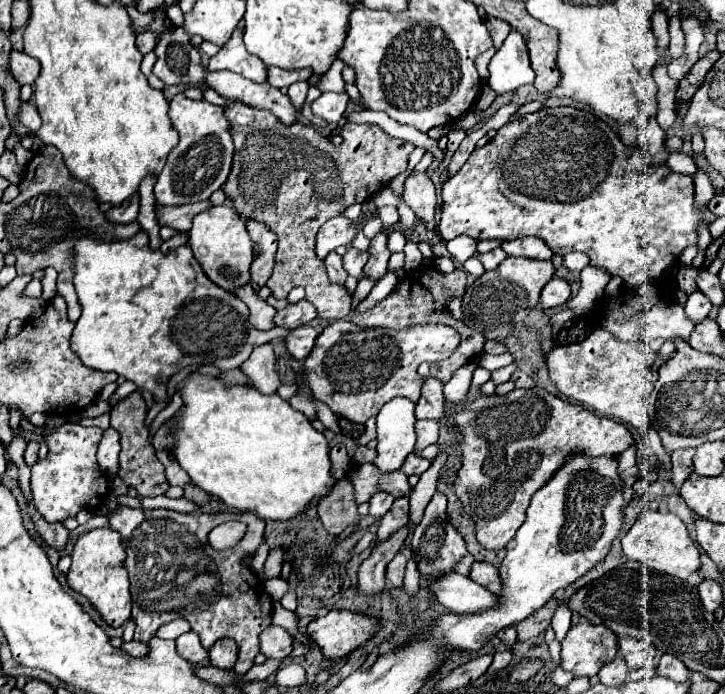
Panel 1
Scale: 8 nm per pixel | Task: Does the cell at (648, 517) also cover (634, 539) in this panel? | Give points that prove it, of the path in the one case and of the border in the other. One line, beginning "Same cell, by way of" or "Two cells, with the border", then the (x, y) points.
Same cell, by way of (641, 528)

